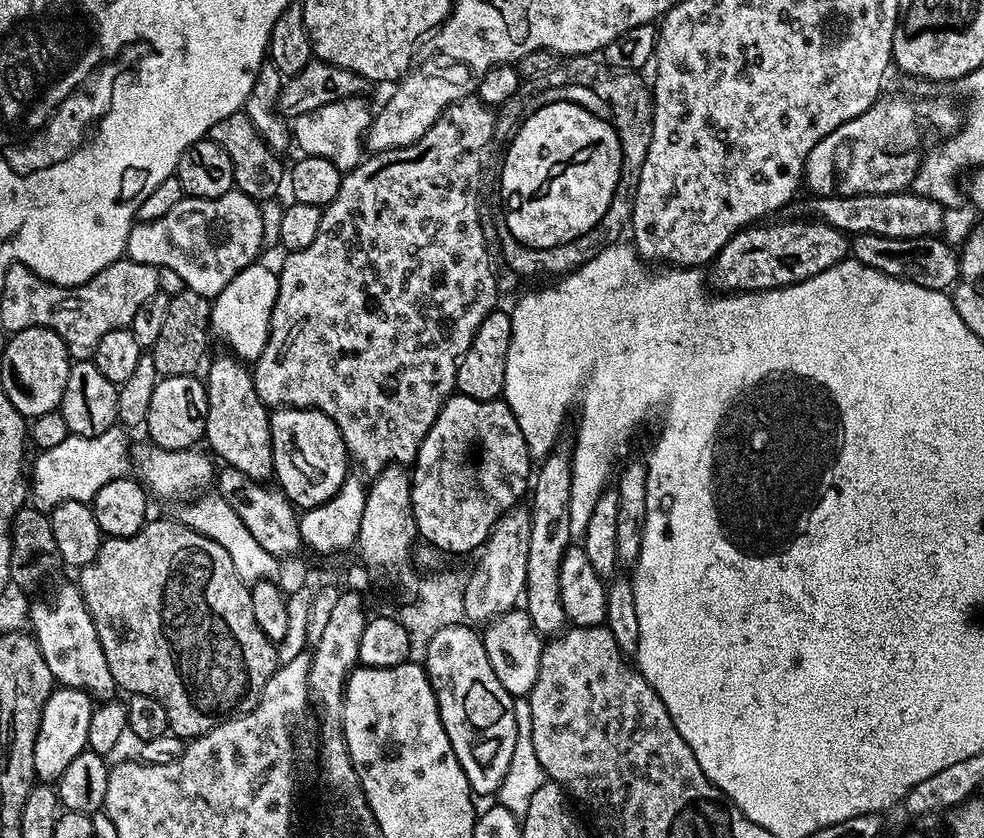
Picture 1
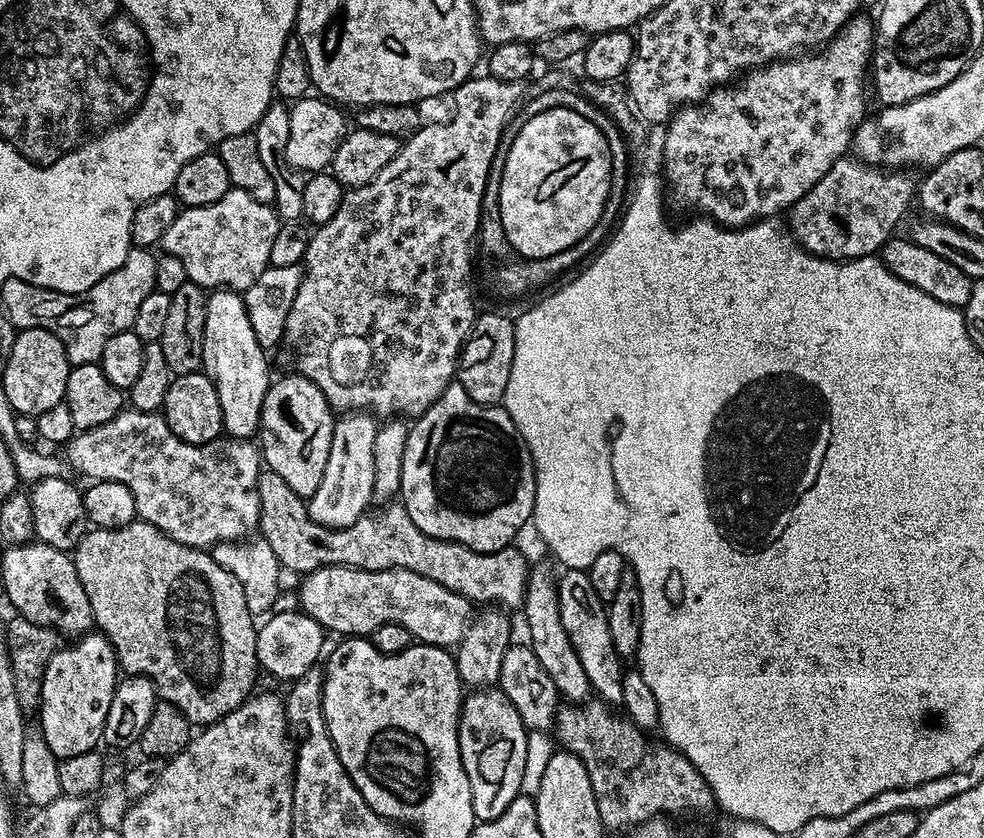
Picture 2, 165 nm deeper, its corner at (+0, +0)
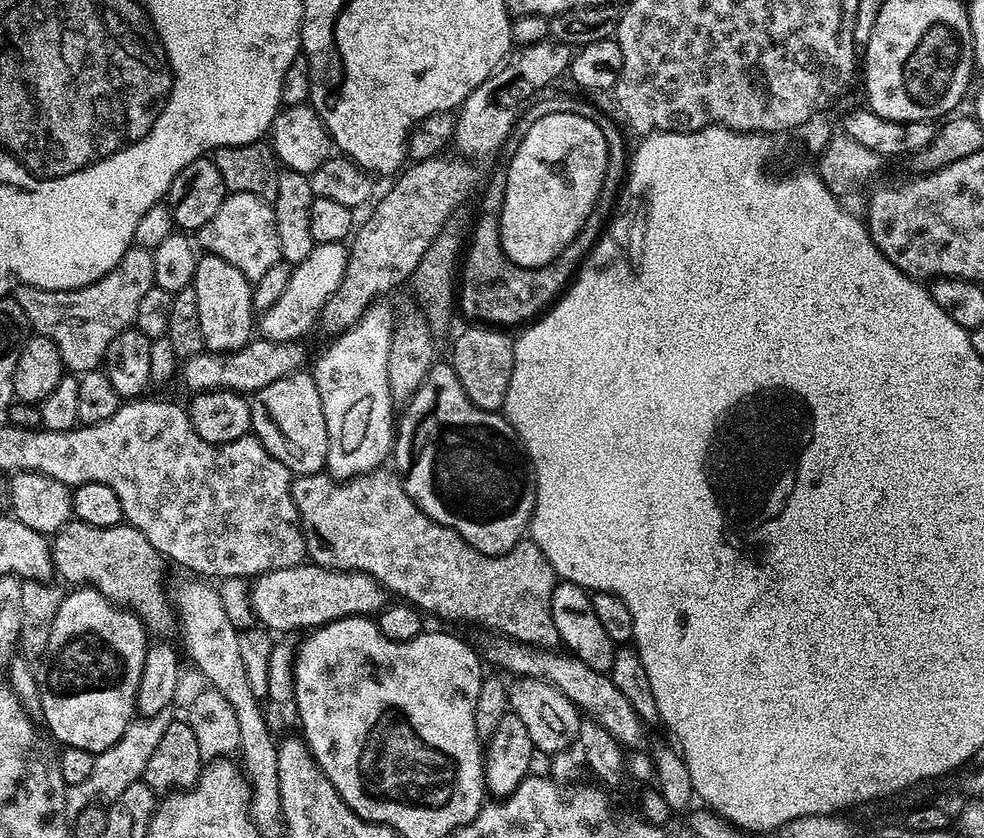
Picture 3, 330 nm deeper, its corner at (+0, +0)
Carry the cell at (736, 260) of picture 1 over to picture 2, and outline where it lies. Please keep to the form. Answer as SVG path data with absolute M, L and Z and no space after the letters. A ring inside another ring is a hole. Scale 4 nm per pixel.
M841 158L838 162L834 162L834 166L830 166L830 170L826 170L826 174L823 176L811 190L806 193L802 198L798 198L798 202L792 205L790 209L790 215L792 215L792 224L790 223L790 231L792 237L795 238L797 244L800 247L807 250L810 254L815 256L821 256L823 260L857 260L863 256L876 256L880 249L883 248L884 243L893 239L894 233L892 232L896 228L896 223L903 218L908 212L908 207L913 207L914 197L918 192L918 184L914 179L912 181L913 173L908 170L893 170L891 168L881 168L878 164L867 164L865 160L859 158Z

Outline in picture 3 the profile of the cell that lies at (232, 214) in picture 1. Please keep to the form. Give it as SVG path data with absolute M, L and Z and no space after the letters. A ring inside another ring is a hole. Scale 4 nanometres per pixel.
M233 192L225 195L222 206L218 206L218 214L214 214L206 226L195 232L195 243L207 255L221 256L230 262L230 266L238 266L238 270L242 270L249 282L261 280L270 266L281 263L282 260L272 207L269 201L254 194Z

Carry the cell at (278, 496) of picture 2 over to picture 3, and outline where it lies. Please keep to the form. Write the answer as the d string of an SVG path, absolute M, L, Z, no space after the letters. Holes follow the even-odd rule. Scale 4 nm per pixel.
M377 470L363 476L353 476L350 480L337 480L335 476L329 476L327 471L315 472L309 476L296 476L292 481L292 497L294 506L300 515L300 528L304 531L304 541L308 551L307 559L313 564L319 564L321 568L336 568L339 572L364 572L367 576L373 576L377 582L384 585L389 593L403 598L407 603L416 605L421 613L429 617L441 616L444 620L465 620L468 624L477 624L480 628L489 628L487 631L492 634L509 636L512 640L520 640L523 644L532 644L536 648L556 648L561 643L558 634L558 626L554 626L554 614L552 613L552 595L558 583L556 571L550 566L546 554L532 541L531 538L519 540L509 552L500 556L487 556L482 554L474 546L470 546L454 530L442 526L431 520L428 515L406 494L404 482L395 471Z

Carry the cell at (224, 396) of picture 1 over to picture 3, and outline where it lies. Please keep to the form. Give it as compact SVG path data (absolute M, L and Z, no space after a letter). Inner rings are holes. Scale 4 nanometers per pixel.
M201 255L196 261L192 289L198 294L198 322L202 325L205 349L217 354L231 354L244 348L254 336L253 285L221 256Z

